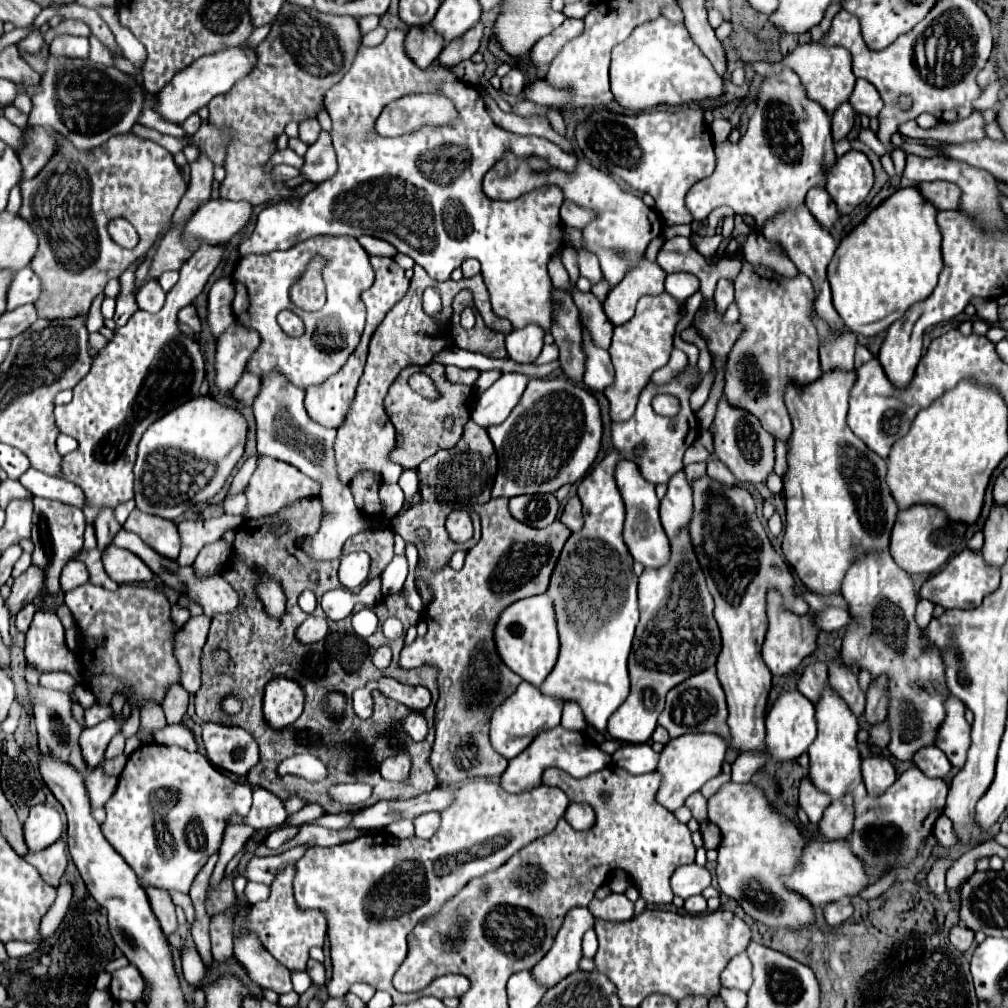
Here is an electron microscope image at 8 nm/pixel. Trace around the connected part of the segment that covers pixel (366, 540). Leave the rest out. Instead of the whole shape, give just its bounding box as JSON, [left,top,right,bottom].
[342,528,394,578]

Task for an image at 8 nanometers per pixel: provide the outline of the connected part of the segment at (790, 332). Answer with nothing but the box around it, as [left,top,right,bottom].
[724,254,822,444]

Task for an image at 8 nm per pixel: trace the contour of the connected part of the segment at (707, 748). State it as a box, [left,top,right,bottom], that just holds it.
[656,734,728,812]

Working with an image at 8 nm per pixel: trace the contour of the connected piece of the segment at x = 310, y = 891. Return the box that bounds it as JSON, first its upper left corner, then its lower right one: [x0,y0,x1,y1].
[294,780,570,1004]

